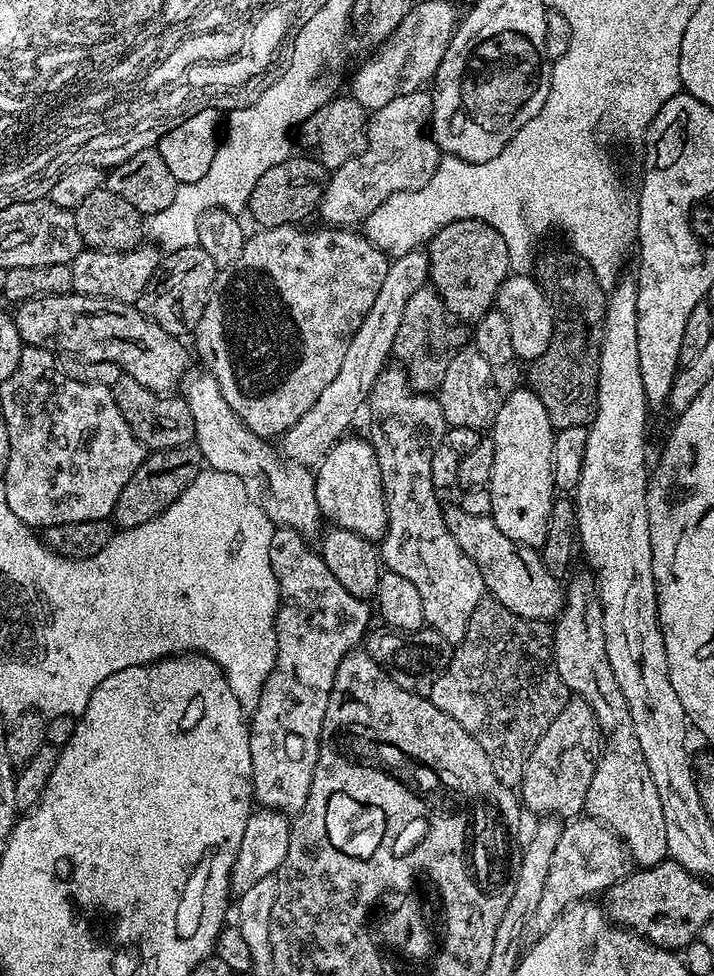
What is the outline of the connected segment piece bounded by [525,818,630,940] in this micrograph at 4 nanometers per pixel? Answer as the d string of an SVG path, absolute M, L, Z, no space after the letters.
M572 818L564 824L562 838L554 849L554 858L550 858L550 874L546 874L546 886L542 890L542 899L538 910L528 923L525 937L533 940L544 936L550 926L569 911L583 896L603 894L613 888L630 871L630 857L624 843L612 829L591 818Z

